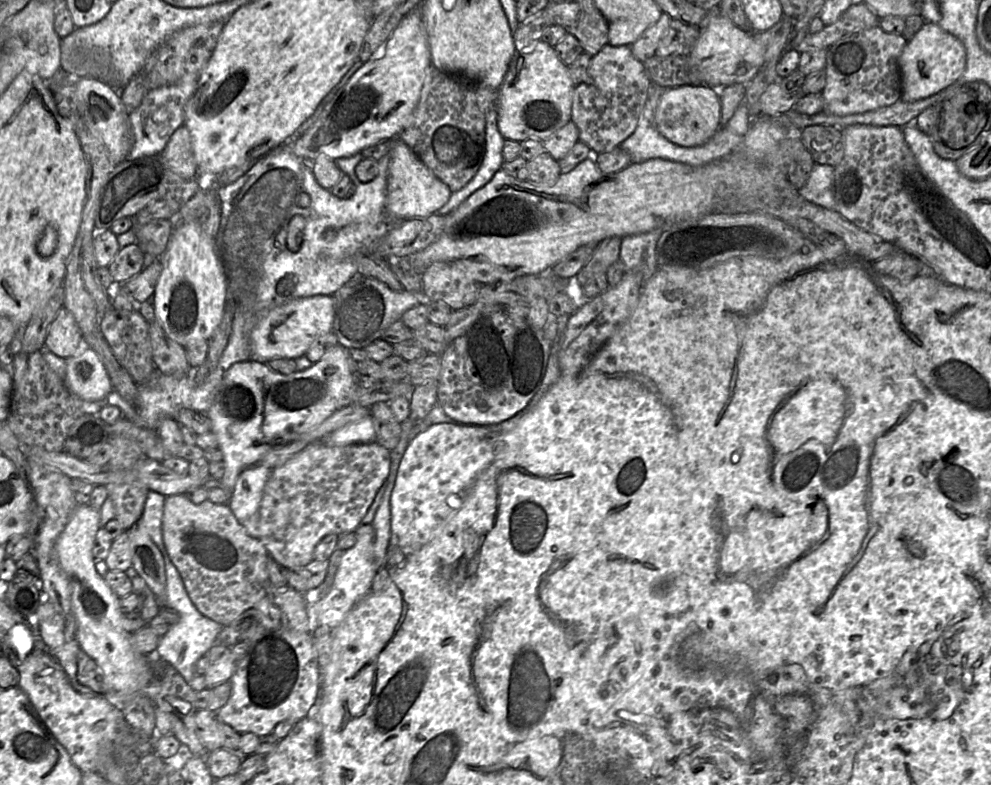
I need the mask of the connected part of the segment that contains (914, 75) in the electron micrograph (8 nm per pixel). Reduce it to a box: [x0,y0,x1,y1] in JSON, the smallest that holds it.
[899,22,966,101]

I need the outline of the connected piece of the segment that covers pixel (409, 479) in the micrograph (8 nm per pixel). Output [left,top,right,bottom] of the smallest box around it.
[386,423,495,567]

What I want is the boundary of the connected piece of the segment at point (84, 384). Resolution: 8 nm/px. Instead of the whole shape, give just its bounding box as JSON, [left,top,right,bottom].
[66,345,113,401]

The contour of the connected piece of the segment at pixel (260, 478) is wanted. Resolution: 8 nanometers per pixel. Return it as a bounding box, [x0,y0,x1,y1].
[228,464,271,538]

